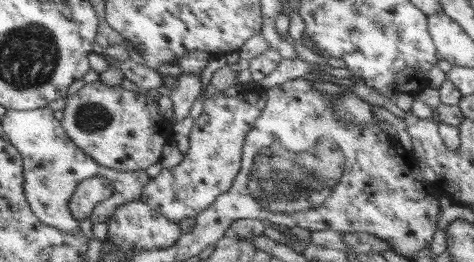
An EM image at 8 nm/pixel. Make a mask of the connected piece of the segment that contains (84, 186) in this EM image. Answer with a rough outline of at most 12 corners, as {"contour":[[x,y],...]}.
{"contour":[[106,177],[83,180],[70,198],[72,215],[91,218],[115,194]]}

